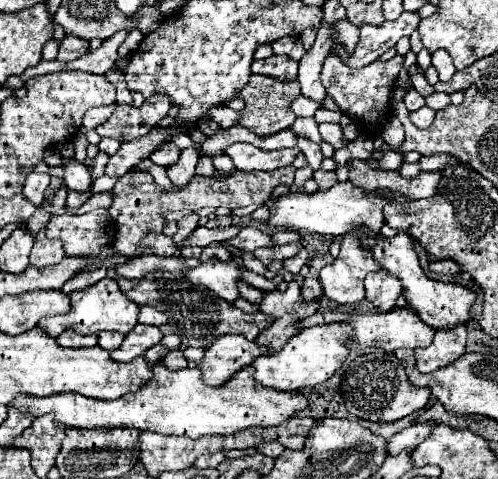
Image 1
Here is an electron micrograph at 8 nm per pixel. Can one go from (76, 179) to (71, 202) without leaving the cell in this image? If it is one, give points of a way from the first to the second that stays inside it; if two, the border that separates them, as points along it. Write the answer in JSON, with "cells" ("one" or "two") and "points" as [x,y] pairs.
{"cells":"two","points":[[68,190],[84,193],[85,191],[87,191],[87,189],[91,188]]}

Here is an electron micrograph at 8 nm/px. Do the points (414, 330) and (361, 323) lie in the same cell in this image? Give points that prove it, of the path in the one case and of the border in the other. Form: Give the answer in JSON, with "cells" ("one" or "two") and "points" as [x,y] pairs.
{"cells":"one","points":[[387,331]]}

